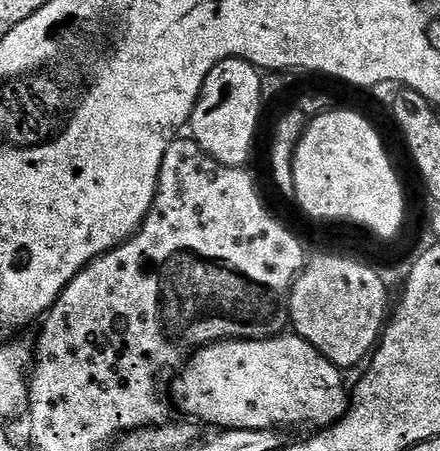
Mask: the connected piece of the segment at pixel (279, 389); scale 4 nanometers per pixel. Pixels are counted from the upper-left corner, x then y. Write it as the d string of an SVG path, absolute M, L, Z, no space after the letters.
M283 334L272 336L269 340L220 340L216 344L207 344L205 348L199 348L184 367L173 377L174 380L174 404L182 412L187 412L187 417L201 422L203 425L214 424L215 429L223 428L280 428L290 430L293 424L311 424L311 429L321 430L335 424L348 407L348 388L342 385L343 373L328 358L321 356L310 343L297 334Z

